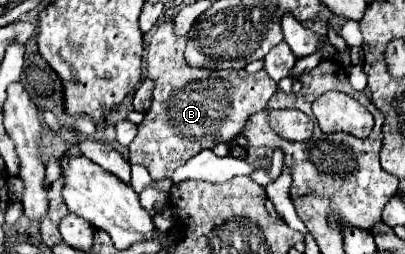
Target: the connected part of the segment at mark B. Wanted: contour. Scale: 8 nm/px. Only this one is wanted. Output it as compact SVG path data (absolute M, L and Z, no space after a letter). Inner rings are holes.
M161 22L153 32L147 50L147 76L155 80L157 86L153 104L145 114L143 124L139 124L135 140L129 144L129 162L145 166L153 180L169 178L175 168L205 148L213 148L219 142L231 142L249 116L235 112L235 98L241 100L239 96L243 94L243 106L249 110L253 106L251 112L267 110L269 98L277 90L277 84L263 70L255 74L247 74L245 70L205 72L205 68L187 66L183 57L187 42L187 36L177 38L173 34L169 22Z

